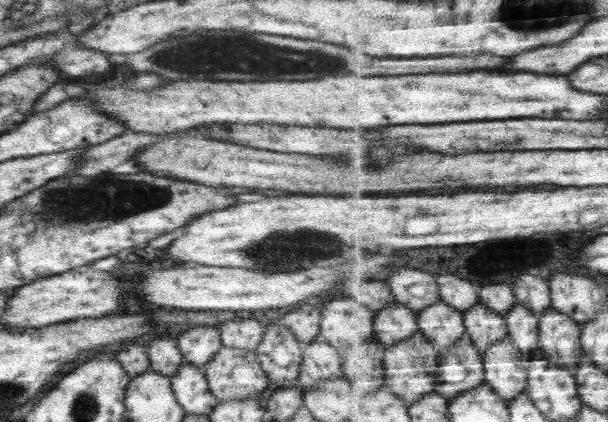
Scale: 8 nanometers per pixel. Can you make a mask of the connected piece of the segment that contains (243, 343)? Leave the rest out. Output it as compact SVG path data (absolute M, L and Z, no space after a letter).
M229 320L219 326L220 341L229 348L255 351L266 331L258 320Z

